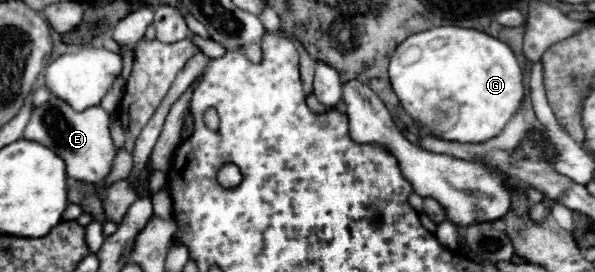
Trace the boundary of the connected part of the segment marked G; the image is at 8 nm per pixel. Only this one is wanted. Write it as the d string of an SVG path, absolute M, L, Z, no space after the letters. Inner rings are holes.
M437 26L409 36L391 56L389 78L403 110L431 136L455 142L495 138L523 104L523 72L511 48L473 28Z

